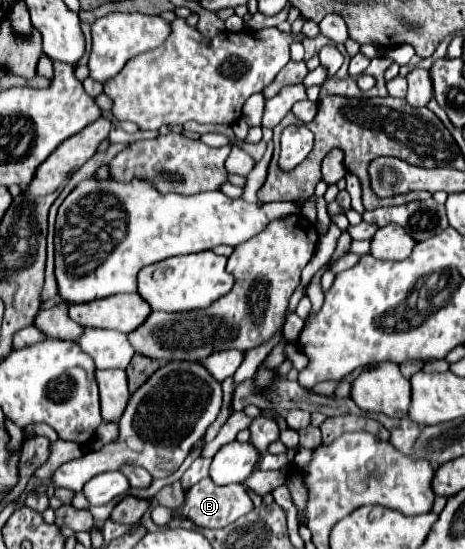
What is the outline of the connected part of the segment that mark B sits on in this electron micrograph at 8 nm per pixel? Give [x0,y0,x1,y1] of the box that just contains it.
[151,477,254,529]

